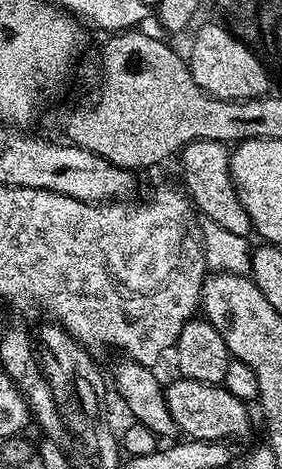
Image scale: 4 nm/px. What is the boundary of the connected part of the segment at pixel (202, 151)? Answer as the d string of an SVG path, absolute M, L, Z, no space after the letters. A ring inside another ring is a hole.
M206 138L189 142L180 151L183 182L181 185L191 203L200 211L202 218L220 224L220 228L225 228L228 232L246 236L251 233L252 227L248 212L244 208L244 204L240 204L240 196L236 192L230 175L230 156L231 151L223 143L210 142Z

